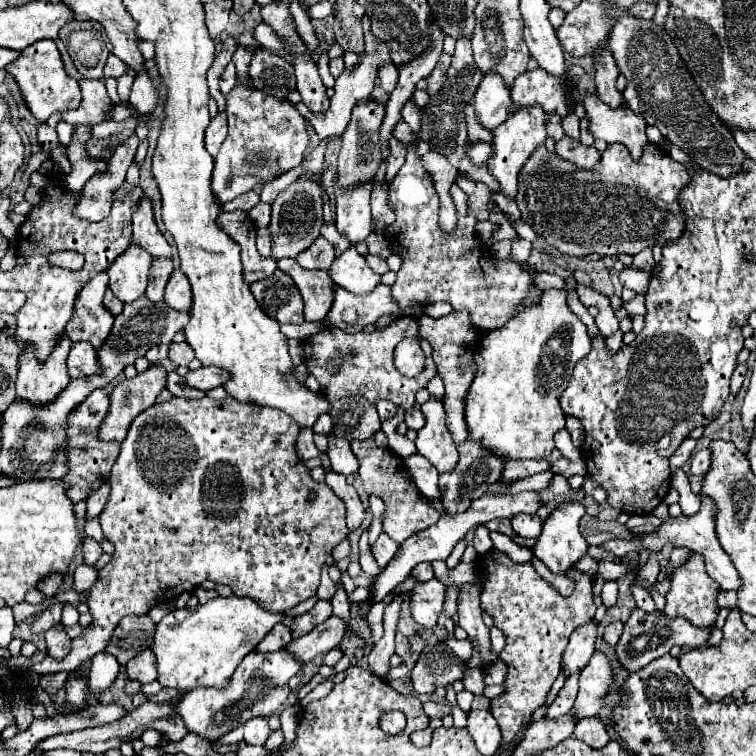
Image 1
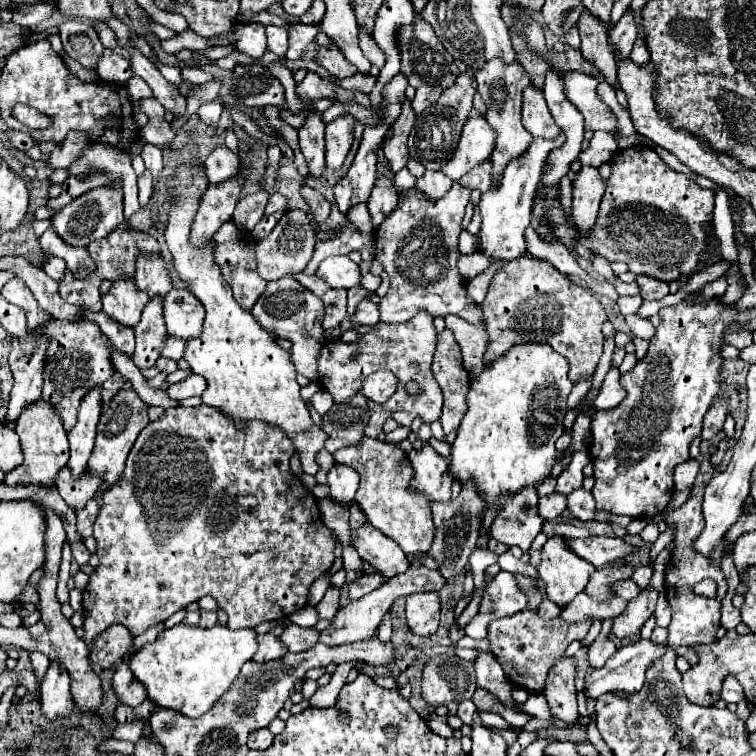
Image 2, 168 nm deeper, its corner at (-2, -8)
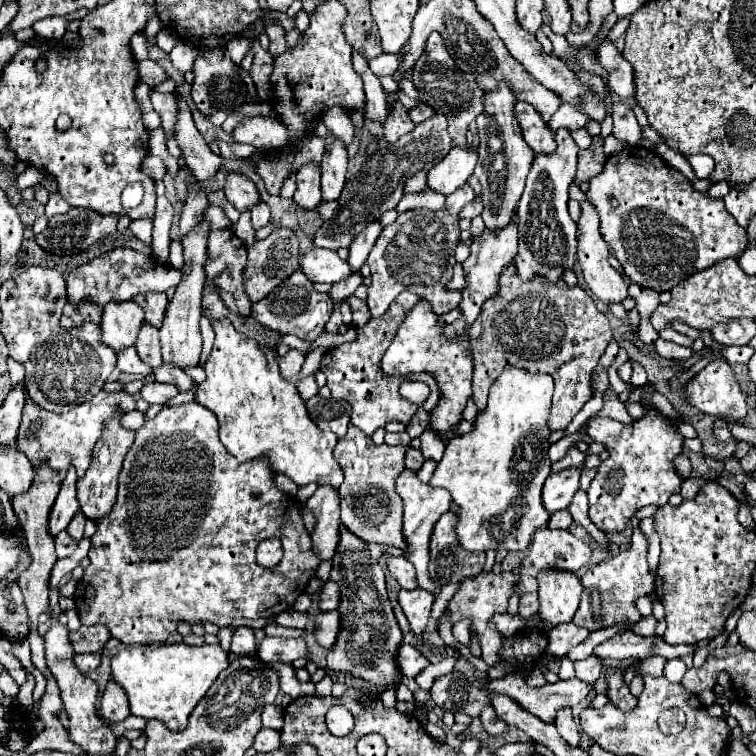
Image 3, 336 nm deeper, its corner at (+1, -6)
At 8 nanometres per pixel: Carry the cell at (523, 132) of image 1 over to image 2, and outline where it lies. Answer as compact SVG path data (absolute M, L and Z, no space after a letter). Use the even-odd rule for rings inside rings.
M561 133L556 139L540 139L534 137L530 147L516 159L512 159L506 169L502 171L502 177L492 185L486 193L482 193L482 199L478 203L478 211L482 217L482 229L480 229L480 249L488 257L494 259L516 259L526 251L524 241L524 229L530 225L530 211L532 201L536 195L536 189L542 179L542 169L548 159L550 149L561 147L565 142L565 135Z

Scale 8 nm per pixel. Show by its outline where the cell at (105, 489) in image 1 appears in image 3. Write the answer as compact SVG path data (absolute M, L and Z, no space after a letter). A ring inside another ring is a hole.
M77 513L75 519L69 523L67 527L67 533L73 537L73 539L83 539L83 527L85 527L85 515L83 513Z

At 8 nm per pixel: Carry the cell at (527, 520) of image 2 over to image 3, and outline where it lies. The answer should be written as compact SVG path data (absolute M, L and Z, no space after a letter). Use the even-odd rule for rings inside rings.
M507 367L499 379L491 385L487 409L477 415L475 431L469 435L461 435L455 443L449 443L441 463L437 465L429 485L443 487L451 493L451 505L457 513L455 535L459 545L465 551L497 551L499 547L513 547L513 551L525 549L531 543L531 537L537 529L545 527L549 521L549 513L541 501L541 489L551 473L551 461L547 455L549 449L549 431L547 419L551 413L551 397L553 397L553 379L543 373L527 373L523 369Z

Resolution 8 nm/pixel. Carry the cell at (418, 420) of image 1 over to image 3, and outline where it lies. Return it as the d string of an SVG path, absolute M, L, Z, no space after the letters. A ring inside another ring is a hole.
M409 449L407 451L407 457L405 457L405 467L411 469L411 471L419 471L421 465L423 465L423 455L419 449Z

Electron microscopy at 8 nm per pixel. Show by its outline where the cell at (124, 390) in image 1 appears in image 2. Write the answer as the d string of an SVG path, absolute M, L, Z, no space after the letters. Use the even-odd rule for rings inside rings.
M120 389L112 397L110 407L100 417L100 423L98 423L98 429L96 429L96 445L94 445L92 457L88 461L88 469L94 475L100 475L104 479L102 489L98 493L102 493L104 489L108 489L110 485L114 485L120 479L120 475L124 471L124 461L128 457L128 451L134 445L140 429L148 421L150 421L148 419L148 405L138 397L138 393L134 389Z

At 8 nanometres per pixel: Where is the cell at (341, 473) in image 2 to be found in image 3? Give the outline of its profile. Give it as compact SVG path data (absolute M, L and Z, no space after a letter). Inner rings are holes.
M319 487L313 497L309 497L307 507L315 515L311 549L321 561L327 561L333 557L339 541L339 493L331 487Z

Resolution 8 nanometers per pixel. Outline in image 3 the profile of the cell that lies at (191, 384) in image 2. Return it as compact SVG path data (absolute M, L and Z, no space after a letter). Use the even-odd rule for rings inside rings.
M145 383L141 387L141 399L145 399L147 403L165 403L169 399L173 399L177 395L177 387L175 385L165 385L165 383Z

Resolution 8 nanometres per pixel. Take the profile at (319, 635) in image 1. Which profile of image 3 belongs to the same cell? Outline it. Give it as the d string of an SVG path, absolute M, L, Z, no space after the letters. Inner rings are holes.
M337 611L319 613L315 617L315 639L321 647L325 649L333 647L337 633L339 633L339 613Z

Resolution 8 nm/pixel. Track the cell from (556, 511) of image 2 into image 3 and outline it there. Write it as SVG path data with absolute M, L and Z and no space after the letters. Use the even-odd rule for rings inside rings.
M569 467L547 477L543 487L543 505L547 507L549 513L569 507L575 491L579 489L581 471L583 467Z

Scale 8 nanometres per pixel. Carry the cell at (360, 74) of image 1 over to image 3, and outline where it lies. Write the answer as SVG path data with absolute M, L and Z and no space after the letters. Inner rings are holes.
M323 123L315 127L315 135L325 141L325 155L321 163L321 199L337 201L347 175L347 149L337 137L329 135Z

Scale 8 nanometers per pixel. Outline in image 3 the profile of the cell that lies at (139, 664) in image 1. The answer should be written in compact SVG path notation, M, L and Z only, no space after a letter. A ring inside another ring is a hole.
M107 683L107 689L101 697L101 709L99 709L99 717L107 723L113 725L117 721L123 721L129 717L127 711L127 699L123 699L123 691L119 691L119 687L115 687L115 683Z

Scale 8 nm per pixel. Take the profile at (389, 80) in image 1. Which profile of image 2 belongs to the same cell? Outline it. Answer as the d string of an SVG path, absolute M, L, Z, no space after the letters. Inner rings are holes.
M358 27L358 31L360 31L360 33L358 33L358 37L360 37L360 49L364 51L364 55L368 57L370 63L374 63L378 69L382 69L386 57L384 57L384 53L382 53L380 45L378 45L378 43L374 41L374 37L368 35L362 27Z

